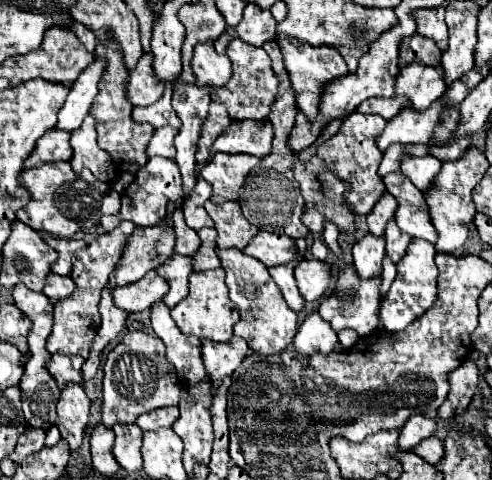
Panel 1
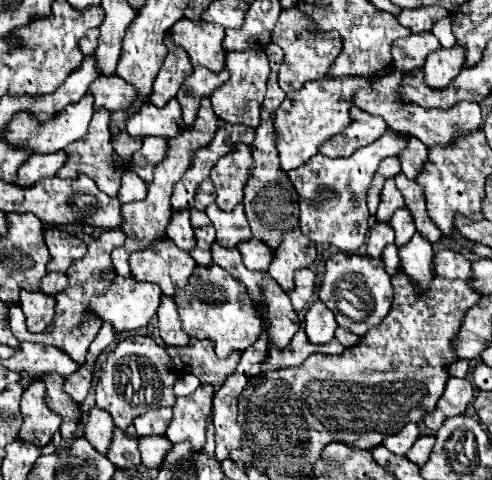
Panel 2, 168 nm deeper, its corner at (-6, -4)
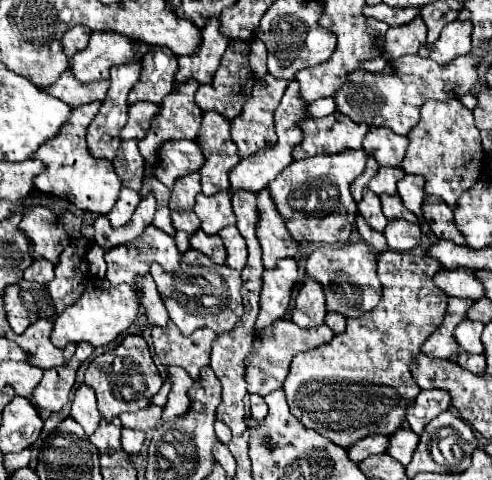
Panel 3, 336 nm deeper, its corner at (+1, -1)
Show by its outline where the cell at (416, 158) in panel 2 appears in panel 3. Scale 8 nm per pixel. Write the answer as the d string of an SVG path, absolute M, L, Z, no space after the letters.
M371 127L363 139L363 149L369 151L379 161L379 165L401 167L407 143L409 141L405 135L397 135L391 129Z

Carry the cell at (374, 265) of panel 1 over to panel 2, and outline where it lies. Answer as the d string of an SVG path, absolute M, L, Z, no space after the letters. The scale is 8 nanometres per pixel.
M376 220L374 226L368 232L368 242L366 242L368 254L370 256L380 256L380 252L384 250L384 246L388 246L392 242L394 242L394 230L392 230L390 222Z

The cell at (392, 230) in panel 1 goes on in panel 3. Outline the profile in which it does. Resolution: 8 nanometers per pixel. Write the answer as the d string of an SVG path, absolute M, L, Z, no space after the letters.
M385 195L385 197L381 197L381 203L383 203L383 213L385 213L385 217L389 219L389 221L393 221L393 219L405 219L405 221L417 221L417 217L413 217L413 213L409 213L403 205L401 205L401 197L397 197L397 195L393 195L393 197L389 197L389 195Z

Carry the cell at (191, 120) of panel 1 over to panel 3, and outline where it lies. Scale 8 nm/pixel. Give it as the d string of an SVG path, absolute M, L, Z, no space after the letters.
M219 19L207 21L201 33L203 33L201 49L193 55L179 57L179 71L175 73L175 85L183 85L189 79L195 79L199 83L209 83L213 79L213 73L217 71L229 41L219 33Z

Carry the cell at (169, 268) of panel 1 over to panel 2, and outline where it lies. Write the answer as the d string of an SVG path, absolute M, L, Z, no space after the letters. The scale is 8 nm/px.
M168 238L156 240L146 250L132 252L128 264L132 280L158 284L166 296L174 296L174 288L178 286L184 288L188 276L196 268L192 256L176 248Z

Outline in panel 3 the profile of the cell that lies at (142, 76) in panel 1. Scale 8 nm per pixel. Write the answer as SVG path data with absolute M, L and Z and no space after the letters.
M67 69L51 87L47 87L45 91L53 97L59 97L63 103L71 105L71 107L79 107L91 101L103 101L105 93L109 89L109 81L97 81L97 83L79 83L77 79L73 79L71 71Z

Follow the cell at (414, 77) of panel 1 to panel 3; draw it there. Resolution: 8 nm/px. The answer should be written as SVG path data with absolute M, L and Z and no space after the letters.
M453 21L445 25L439 39L425 51L429 59L439 65L449 65L455 57L467 55L471 51L471 25L469 21Z

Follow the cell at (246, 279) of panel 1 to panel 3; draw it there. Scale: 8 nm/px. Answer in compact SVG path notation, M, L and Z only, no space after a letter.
M199 231L191 237L191 247L205 253L213 263L225 265L225 247L221 245L219 235L207 235L207 233Z

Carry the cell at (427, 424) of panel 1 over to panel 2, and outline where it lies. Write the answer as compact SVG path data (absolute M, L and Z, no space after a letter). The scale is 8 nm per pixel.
M410 422L404 428L400 428L396 434L386 436L382 440L382 446L386 446L390 452L394 452L398 456L404 456L408 452L408 448L416 442L416 438L418 438L418 426Z

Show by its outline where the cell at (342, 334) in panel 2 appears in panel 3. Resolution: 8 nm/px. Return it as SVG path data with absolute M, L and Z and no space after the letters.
M327 313L325 325L327 325L335 335L339 335L339 333L345 331L345 317L341 317L341 313Z

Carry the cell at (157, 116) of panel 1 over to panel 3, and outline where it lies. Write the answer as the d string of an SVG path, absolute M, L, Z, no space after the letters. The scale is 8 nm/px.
M139 101L129 107L129 121L121 129L121 139L143 139L153 123L153 117L161 111L161 105Z

